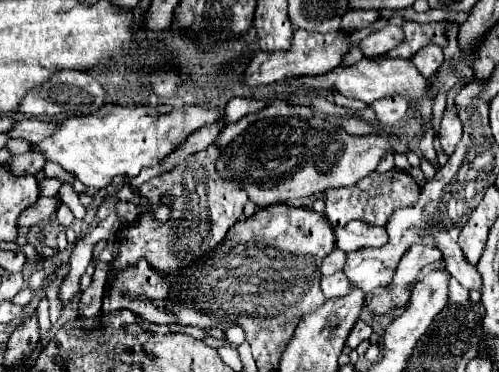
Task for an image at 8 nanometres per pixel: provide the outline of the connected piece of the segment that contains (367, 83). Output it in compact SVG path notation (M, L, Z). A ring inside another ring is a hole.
M378 57L378 59L362 59L352 67L336 67L334 71L320 75L320 77L300 77L292 81L294 85L304 85L304 87L314 87L314 89L336 89L344 97L360 99L366 105L372 105L378 99L390 97L390 95L402 95L408 101L408 107L412 111L420 111L422 117L432 115L432 105L434 105L434 93L426 77L420 75L420 71L404 59L392 59L392 57Z

